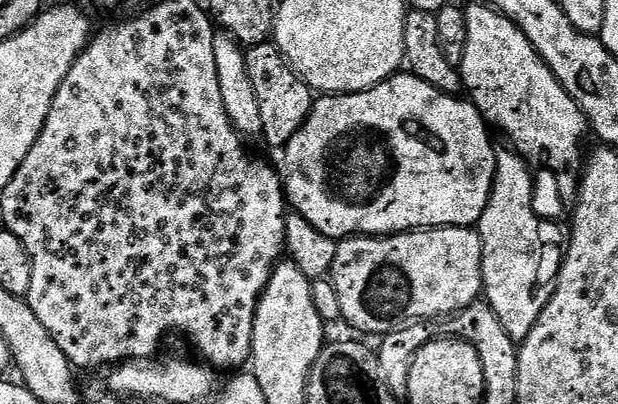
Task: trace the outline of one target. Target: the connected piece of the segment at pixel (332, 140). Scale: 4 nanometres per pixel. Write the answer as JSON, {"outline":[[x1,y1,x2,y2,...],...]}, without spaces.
{"outline":[[401,71,395,77,388,77,378,83,373,89,363,89,361,93,338,93,335,95,320,95,312,102,312,110,302,127,290,139,290,143,282,150,284,166,279,166,278,172,282,178,282,188,287,201,295,212,302,215,322,235,333,239,355,237,357,235,391,235,406,233,417,229,439,229,450,225,472,227,477,224,486,209,488,196,492,190,492,176,496,170,497,150,492,149,492,141,488,138,490,126,484,116,476,110,471,100,459,101,459,96,443,93,430,83,418,79,410,71]]}

